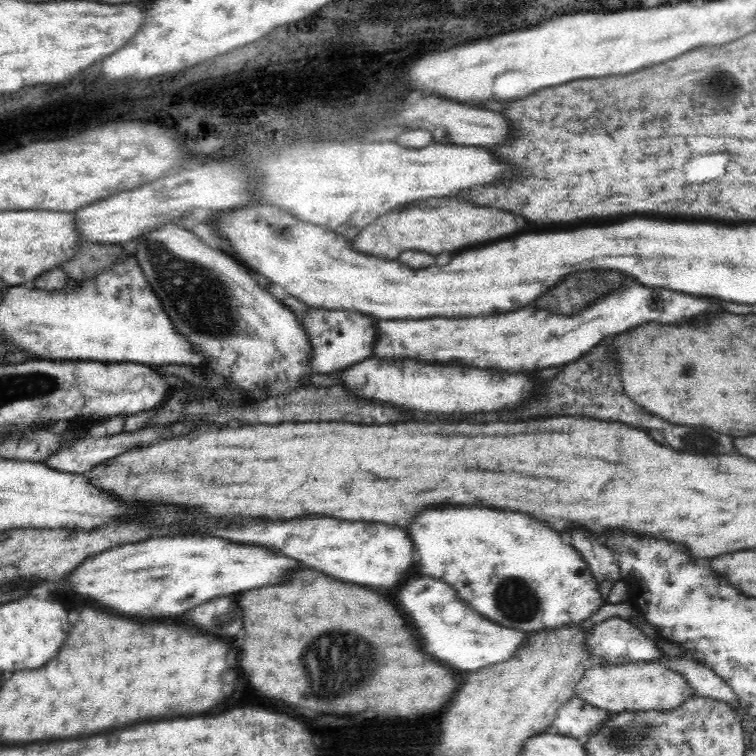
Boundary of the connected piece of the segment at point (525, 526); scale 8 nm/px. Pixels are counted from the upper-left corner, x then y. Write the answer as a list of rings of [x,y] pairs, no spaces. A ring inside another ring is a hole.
[[[426,508],[408,522],[406,534],[412,548],[416,548],[412,552],[418,556],[415,558],[420,568],[417,572],[450,584],[468,606],[504,628],[533,633],[568,623],[582,623],[603,605],[596,581],[580,554],[570,544],[562,542],[560,532],[530,516],[490,508]]]

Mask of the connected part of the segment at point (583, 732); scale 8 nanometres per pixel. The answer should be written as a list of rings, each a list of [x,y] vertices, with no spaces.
[[[574,696],[558,710],[556,716],[551,720],[550,730],[562,736],[569,736],[570,738],[583,741],[585,736],[593,733],[599,727],[602,720],[608,715],[610,715],[610,713],[607,711],[600,710],[595,706],[588,704],[580,697]]]

